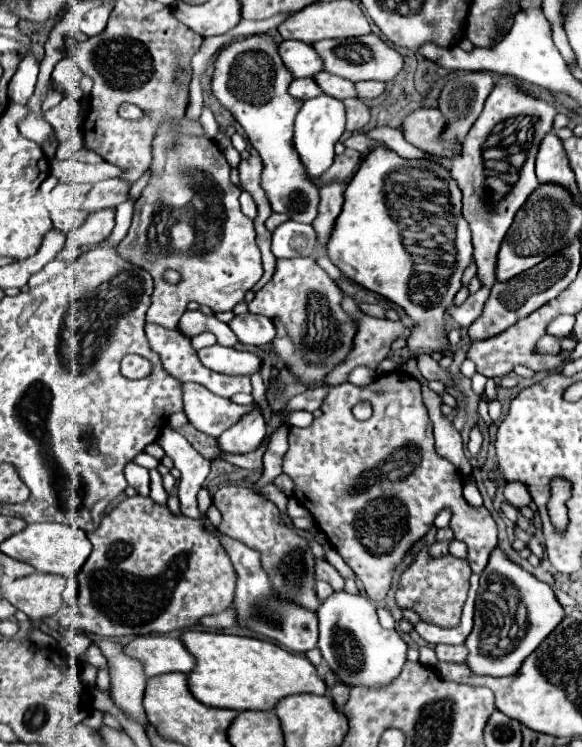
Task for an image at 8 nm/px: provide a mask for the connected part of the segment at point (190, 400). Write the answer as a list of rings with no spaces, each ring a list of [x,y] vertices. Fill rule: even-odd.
[[[182,383],[184,391],[184,413],[188,421],[202,433],[218,439],[228,427],[236,425],[248,411],[256,409],[256,403],[236,405],[230,399],[212,395],[200,383]]]

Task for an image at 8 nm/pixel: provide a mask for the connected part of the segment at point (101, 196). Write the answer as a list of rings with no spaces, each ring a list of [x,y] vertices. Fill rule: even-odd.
[[[104,179],[92,185],[92,189],[86,195],[84,201],[84,211],[100,211],[108,207],[116,207],[122,201],[126,201],[130,195],[130,183],[124,183],[122,179]]]

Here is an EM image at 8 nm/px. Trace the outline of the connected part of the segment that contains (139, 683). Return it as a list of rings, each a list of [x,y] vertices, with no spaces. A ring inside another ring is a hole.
[[[102,639],[98,641],[98,647],[106,655],[110,663],[110,697],[116,703],[118,709],[122,709],[130,719],[140,723],[144,729],[148,727],[148,719],[142,707],[142,697],[144,697],[144,685],[146,685],[146,675],[142,671],[142,665],[126,657],[122,651],[122,645]]]

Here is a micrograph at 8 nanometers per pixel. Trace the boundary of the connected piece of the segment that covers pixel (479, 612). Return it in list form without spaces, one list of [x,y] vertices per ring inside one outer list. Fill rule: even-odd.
[[[494,549],[486,569],[480,575],[474,629],[464,643],[470,651],[466,663],[478,675],[512,675],[520,669],[520,663],[550,635],[550,631],[562,623],[564,615],[564,607],[558,603],[550,585],[514,565],[500,549]],[[484,621],[494,621],[494,641],[488,633],[482,633],[488,627]]]

